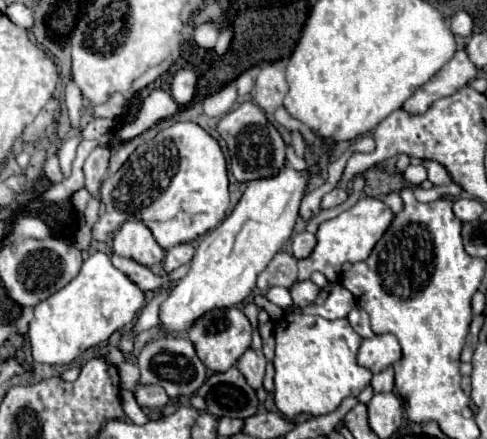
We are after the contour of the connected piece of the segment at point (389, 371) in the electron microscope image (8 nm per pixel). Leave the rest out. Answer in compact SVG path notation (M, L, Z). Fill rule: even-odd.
M388 366L386 370L374 374L374 378L372 378L372 388L374 388L374 394L394 390L394 368Z

